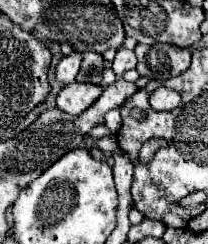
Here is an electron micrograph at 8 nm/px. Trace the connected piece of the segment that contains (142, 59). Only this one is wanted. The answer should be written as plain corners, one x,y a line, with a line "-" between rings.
137,44
135,54
139,58
137,72
153,80
167,80
183,74
189,68
191,52
173,44

